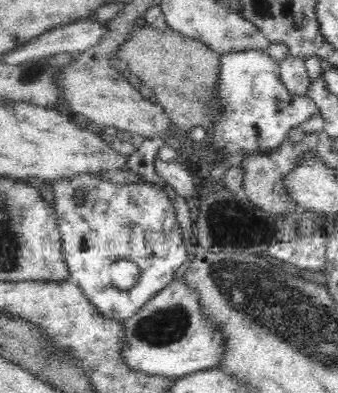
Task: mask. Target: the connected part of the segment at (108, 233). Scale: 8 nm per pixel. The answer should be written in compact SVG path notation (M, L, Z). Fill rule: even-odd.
M91 175L59 178L51 183L55 202L52 204L58 220L62 256L69 271L69 280L83 287L85 295L96 304L102 316L125 320L132 318L149 300L167 287L186 266L187 246L183 243L181 224L177 220L173 203L163 186L155 183L135 182L117 184ZM77 192L83 192L83 200L77 200ZM119 260L129 260L139 266L139 278L135 286L118 290L111 284L111 266Z

